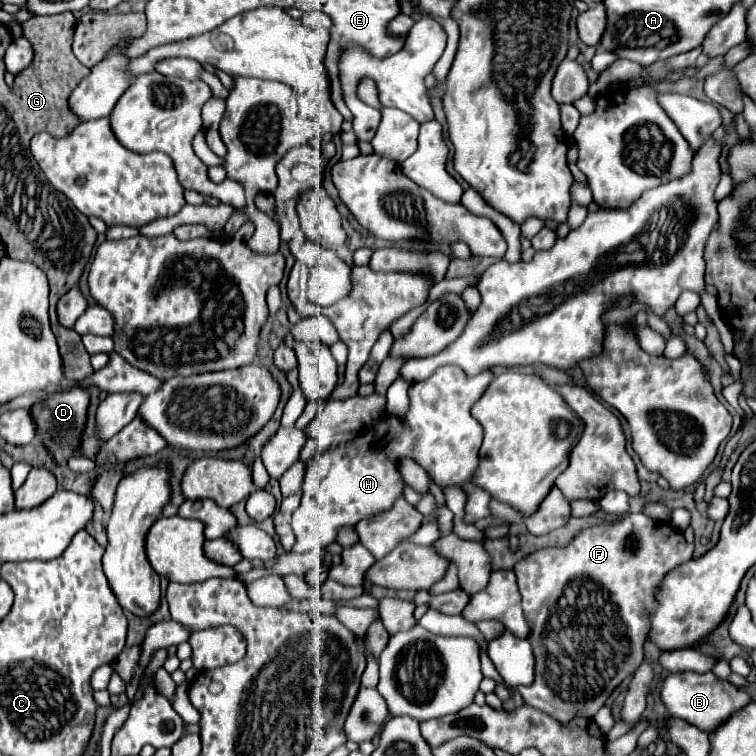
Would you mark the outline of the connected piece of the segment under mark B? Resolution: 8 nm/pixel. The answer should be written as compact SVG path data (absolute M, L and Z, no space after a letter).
M673 673L665 679L661 689L661 699L669 713L673 717L681 717L683 721L699 727L701 731L715 731L719 725L723 725L733 713L741 711L741 707L747 707L751 703L751 695L745 689L737 689L725 679L715 677L713 673Z

